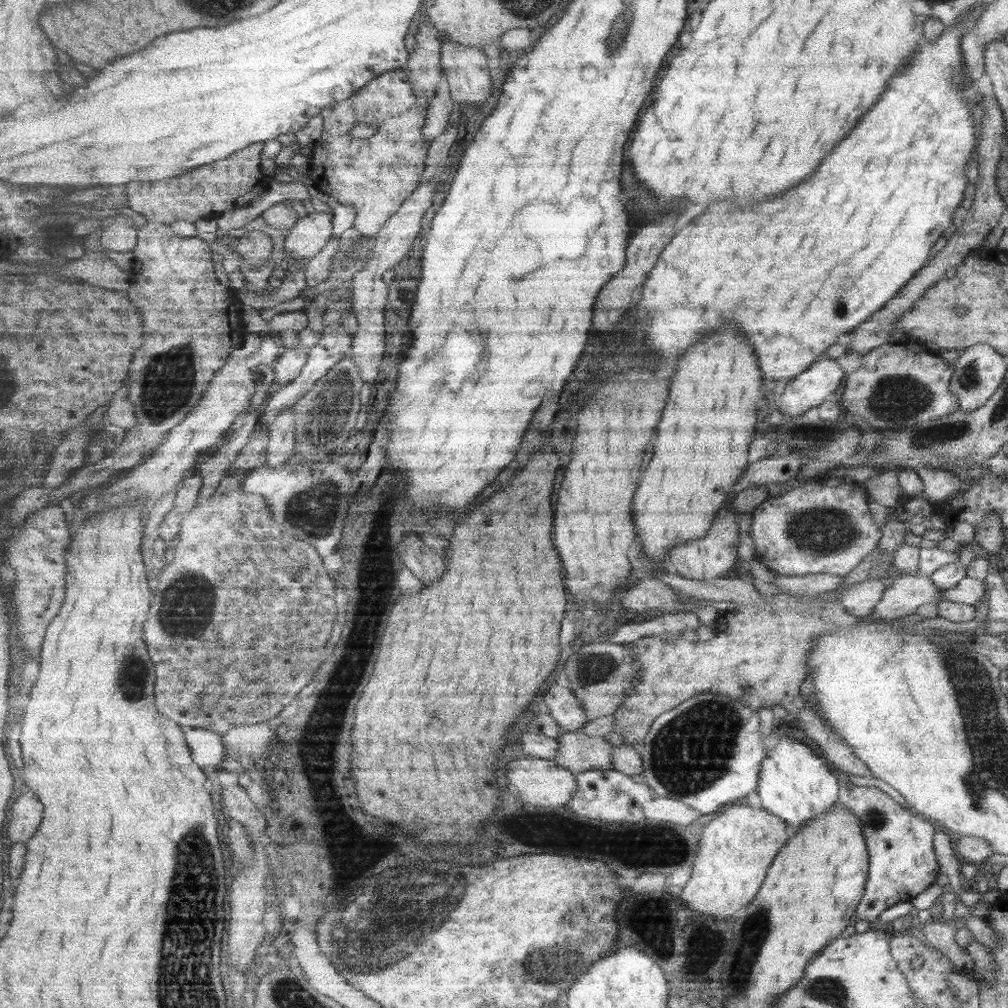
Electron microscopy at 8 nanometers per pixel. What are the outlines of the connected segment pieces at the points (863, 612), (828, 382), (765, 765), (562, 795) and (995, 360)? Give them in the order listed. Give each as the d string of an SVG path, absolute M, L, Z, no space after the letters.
M868 578L844 589L839 594L839 601L849 615L868 617L885 590L886 586L880 580Z
M823 356L808 370L787 381L780 396L779 411L786 417L806 414L828 400L844 378L844 370L835 360Z
M779 727L778 741L774 749L767 750L767 757L762 761L758 787L758 796L762 801L762 809L775 815L787 825L799 830L805 822L828 813L838 803L838 780L826 766L826 760L819 758L808 746L789 738Z
M521 756L514 762L508 760L508 779L512 786L513 797L535 804L540 808L568 805L579 787L577 774L563 767L556 760L536 757Z
M974 344L960 352L964 356L960 354L960 358L954 364L954 376L949 387L958 399L959 409L973 411L981 407L998 390L1004 380L1007 365L1003 356L988 344Z

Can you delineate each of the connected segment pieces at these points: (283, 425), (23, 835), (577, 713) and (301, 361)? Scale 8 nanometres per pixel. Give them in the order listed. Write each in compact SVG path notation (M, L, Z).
M295 407L283 410L278 420L269 429L271 445L267 452L268 465L282 467L293 461L298 454Z
M34 792L22 794L11 808L11 819L7 824L7 836L14 843L29 843L39 831L44 820L44 804Z
M564 680L550 686L544 702L548 704L552 716L557 718L565 733L576 732L591 721L584 712L582 702L576 698L572 688Z
M301 346L296 350L287 350L278 358L273 367L275 375L273 392L292 383L302 374L308 364L310 351L310 348Z

